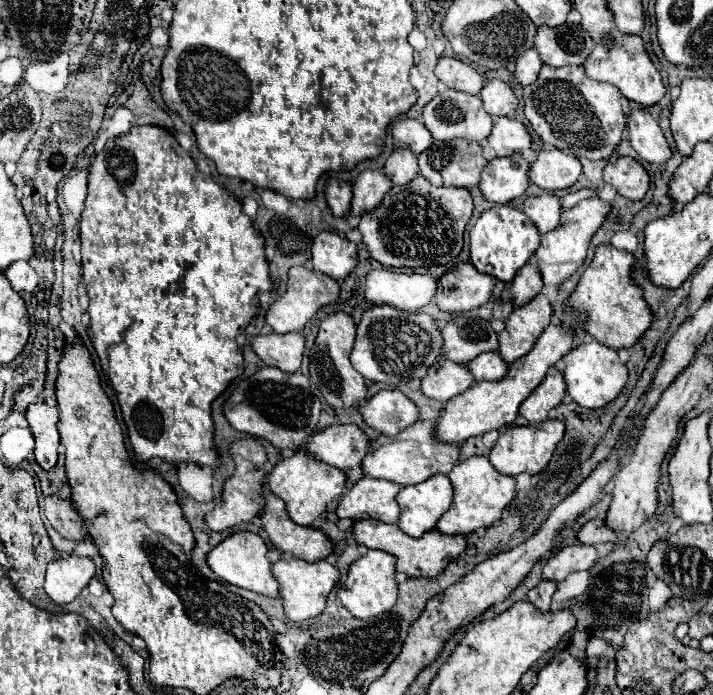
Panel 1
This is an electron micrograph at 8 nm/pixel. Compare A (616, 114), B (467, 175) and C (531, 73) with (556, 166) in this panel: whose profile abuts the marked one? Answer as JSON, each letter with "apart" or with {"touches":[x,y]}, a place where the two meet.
{"A":{"touches":[563,149]},"B":"apart","C":"apart"}

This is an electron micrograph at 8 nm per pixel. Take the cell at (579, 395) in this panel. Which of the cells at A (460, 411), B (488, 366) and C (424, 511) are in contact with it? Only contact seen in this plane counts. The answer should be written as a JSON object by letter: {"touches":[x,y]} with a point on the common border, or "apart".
{"A":{"touches":[565,355]},"B":"apart","C":"apart"}

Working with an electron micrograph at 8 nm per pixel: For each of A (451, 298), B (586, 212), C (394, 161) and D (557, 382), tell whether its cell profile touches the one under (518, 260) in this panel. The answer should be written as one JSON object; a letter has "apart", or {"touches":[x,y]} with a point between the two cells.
{"A":{"touches":[481,271]},"B":{"touches":[537,247]},"C":"apart","D":"apart"}

